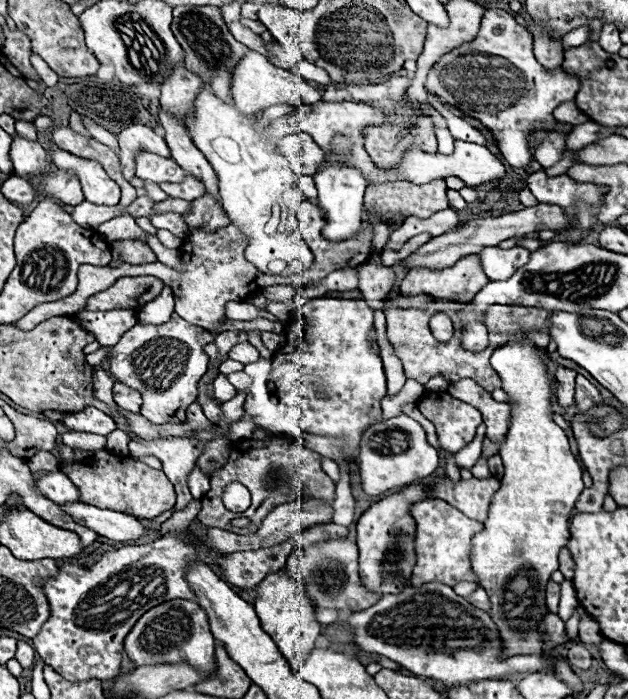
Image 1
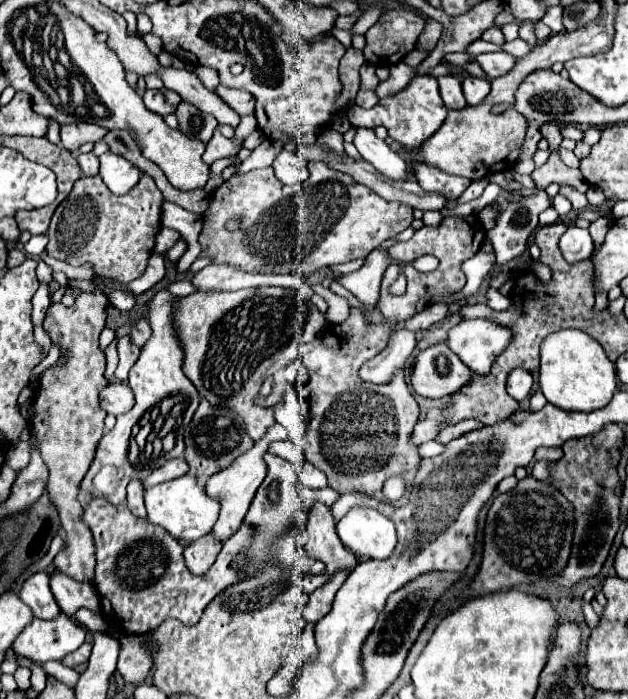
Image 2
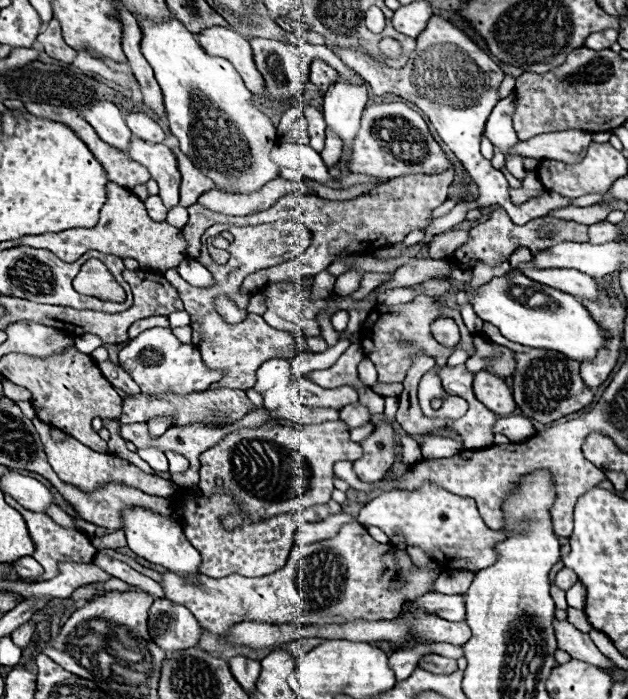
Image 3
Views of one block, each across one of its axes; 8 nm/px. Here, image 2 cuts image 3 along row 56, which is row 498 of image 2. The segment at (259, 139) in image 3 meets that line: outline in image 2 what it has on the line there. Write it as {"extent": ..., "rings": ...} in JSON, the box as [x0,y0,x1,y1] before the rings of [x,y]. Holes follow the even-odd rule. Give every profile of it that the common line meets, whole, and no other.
{"extent":[144,474,220,542],"rings":[[[184,474],[176,480],[168,480],[158,486],[152,486],[146,490],[144,498],[146,498],[148,520],[152,524],[166,528],[180,542],[192,542],[208,534],[214,528],[220,512],[220,500],[208,496],[204,488],[204,480],[198,480],[194,474]]]}

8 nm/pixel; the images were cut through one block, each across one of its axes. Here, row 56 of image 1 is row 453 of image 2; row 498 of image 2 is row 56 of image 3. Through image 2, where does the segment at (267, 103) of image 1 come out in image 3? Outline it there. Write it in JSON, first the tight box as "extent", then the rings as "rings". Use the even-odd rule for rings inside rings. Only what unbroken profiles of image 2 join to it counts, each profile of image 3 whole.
{"extent":[198,26,264,94],"rings":[[[224,26],[204,28],[204,32],[198,34],[198,42],[210,56],[226,58],[238,70],[246,88],[252,94],[264,92],[264,78],[254,66],[252,48],[248,40],[244,40],[238,32]]]}

